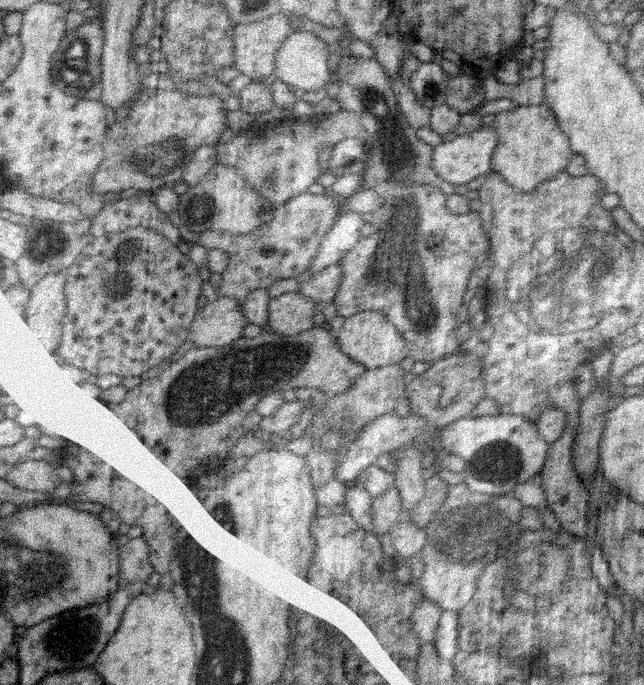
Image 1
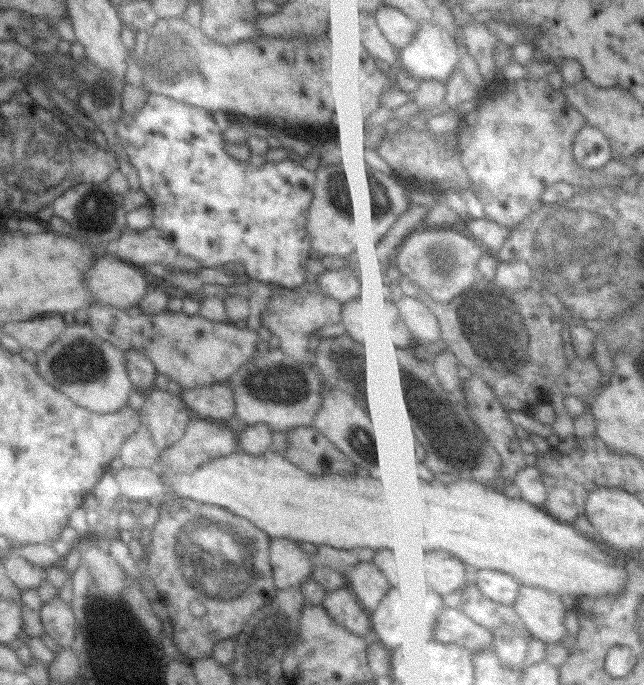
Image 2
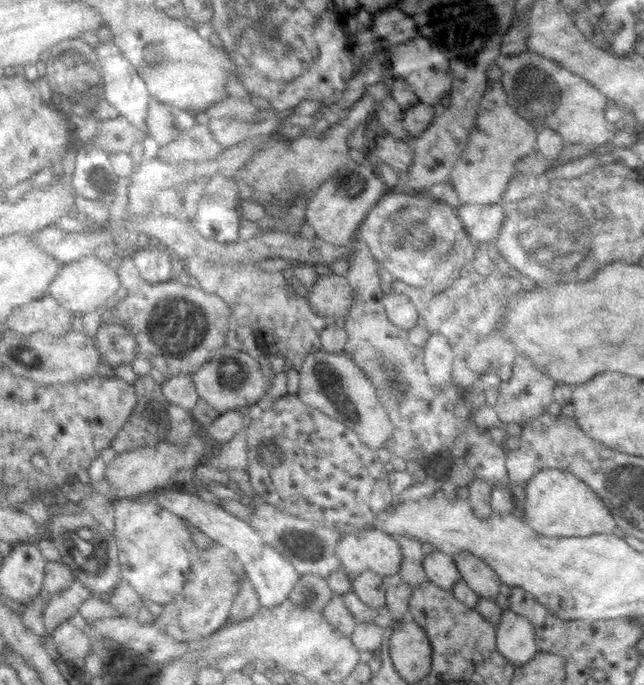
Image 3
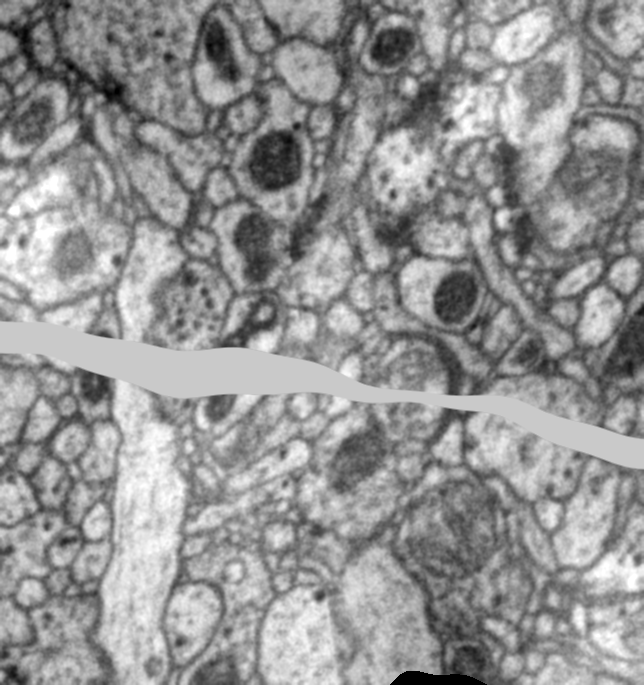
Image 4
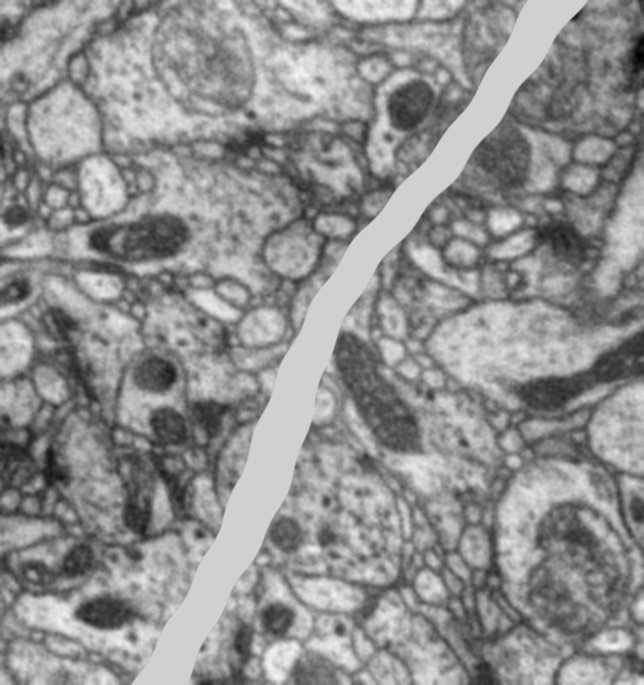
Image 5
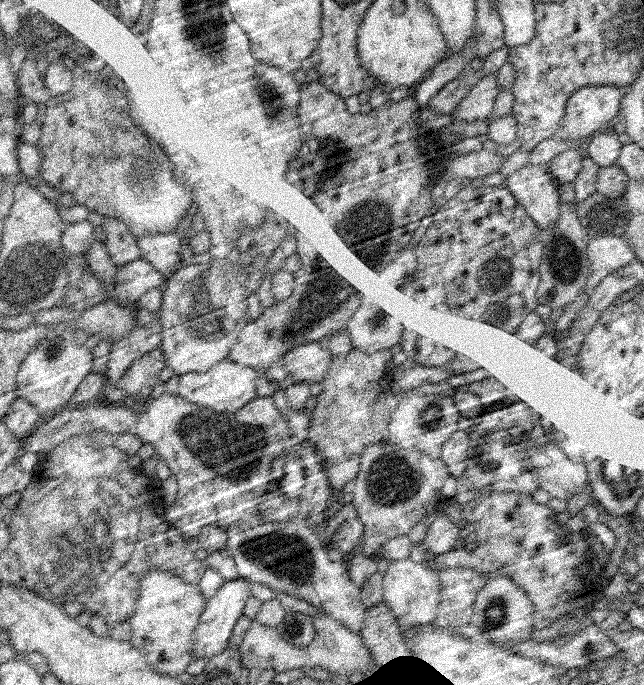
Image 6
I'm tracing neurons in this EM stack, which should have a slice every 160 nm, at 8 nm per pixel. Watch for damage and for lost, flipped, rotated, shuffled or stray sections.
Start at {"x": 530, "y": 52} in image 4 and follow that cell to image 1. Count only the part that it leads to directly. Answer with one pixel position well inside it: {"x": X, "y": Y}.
{"x": 456, "y": 163}

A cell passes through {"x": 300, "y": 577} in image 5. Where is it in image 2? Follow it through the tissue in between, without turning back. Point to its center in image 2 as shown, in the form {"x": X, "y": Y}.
{"x": 439, "y": 570}

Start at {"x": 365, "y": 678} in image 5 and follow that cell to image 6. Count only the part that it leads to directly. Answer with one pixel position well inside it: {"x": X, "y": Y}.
{"x": 603, "y": 148}

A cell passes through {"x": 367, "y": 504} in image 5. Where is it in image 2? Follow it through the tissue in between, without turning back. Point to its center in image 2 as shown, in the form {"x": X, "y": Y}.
{"x": 310, "y": 451}

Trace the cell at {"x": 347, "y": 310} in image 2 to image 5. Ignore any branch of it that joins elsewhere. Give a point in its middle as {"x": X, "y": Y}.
{"x": 262, "y": 327}

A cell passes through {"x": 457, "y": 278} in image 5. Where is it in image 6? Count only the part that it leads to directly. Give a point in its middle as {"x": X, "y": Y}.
{"x": 140, "y": 341}

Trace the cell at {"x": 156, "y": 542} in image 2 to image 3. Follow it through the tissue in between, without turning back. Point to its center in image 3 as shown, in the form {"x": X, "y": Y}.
{"x": 206, "y": 605}

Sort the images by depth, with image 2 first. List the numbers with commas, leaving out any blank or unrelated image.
2, 4, 3, 6, 1, 5

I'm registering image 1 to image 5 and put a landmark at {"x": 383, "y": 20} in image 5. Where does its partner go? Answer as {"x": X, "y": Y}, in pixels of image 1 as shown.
{"x": 594, "y": 445}

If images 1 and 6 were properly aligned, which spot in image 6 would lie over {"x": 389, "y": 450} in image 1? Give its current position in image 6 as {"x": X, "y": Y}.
{"x": 155, "y": 307}

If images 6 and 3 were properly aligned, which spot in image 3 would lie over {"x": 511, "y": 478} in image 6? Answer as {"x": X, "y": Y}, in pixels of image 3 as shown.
{"x": 126, "y": 434}

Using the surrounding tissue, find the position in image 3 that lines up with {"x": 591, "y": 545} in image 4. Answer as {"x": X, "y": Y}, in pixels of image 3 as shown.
{"x": 596, "y": 99}

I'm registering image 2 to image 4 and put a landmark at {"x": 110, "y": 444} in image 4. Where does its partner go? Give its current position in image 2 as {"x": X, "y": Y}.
{"x": 382, "y": 559}

